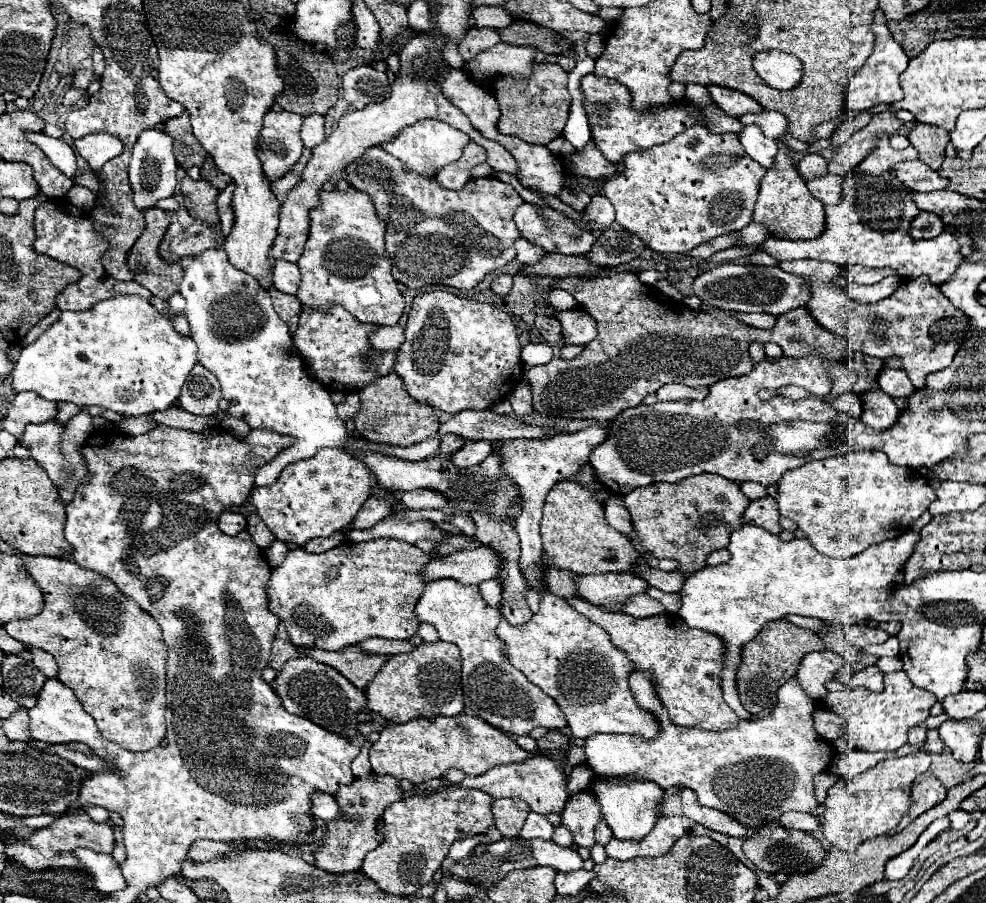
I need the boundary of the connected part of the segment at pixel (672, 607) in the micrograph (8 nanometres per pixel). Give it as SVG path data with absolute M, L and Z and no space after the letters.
M648 586L648 596L656 598L658 602L662 602L662 606L666 608L666 612L670 612L670 614L676 614L676 612L680 610L682 600L680 600L680 596L678 596L678 594L664 594L664 592L660 592L658 588Z

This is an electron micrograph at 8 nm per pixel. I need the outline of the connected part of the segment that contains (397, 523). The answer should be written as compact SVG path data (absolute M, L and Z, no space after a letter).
M394 514L380 520L370 530L350 530L346 534L346 538L352 542L368 542L368 540L376 540L382 536L404 540L410 544L416 544L416 540L420 538L428 538L434 542L444 540L444 532L440 532L432 522L402 522L402 520L396 520Z

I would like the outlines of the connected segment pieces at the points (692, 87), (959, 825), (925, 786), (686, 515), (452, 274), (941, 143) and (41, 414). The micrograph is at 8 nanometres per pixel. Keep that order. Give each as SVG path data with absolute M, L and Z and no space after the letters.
M688 84L686 86L686 100L694 102L694 104L700 104L700 106L706 106L706 104L712 102L708 88L700 86L700 84Z
M954 810L952 814L948 814L948 818L950 818L950 828L952 830L962 830L968 822L970 822L970 814L968 812L964 812L964 810Z
M924 776L918 784L914 784L912 788L912 796L916 798L908 816L914 820L918 818L922 812L926 812L928 808L936 806L938 802L942 802L946 798L946 788L942 786L942 782L936 776Z
M696 474L696 476L688 476L680 482L668 484L668 482L654 482L652 486L644 486L644 488L636 488L630 494L624 496L624 506L628 508L630 516L632 516L632 526L636 536L630 538L632 546L638 552L636 564L638 566L646 566L646 554L654 556L654 558L672 558L676 562L680 562L680 570L684 574L692 574L700 568L706 566L706 558L710 552L726 548L730 534L734 530L740 530L744 526L742 522L742 514L746 510L746 506L750 504L750 500L746 498L746 494L740 490L740 486L724 476L718 474Z
M380 146L370 148L360 158L356 158L346 172L348 180L372 198L380 218L388 224L384 240L392 262L392 276L396 282L408 288L420 290L424 286L440 284L468 290L480 284L488 272L494 272L516 256L514 240L520 238L520 232L512 216L514 210L522 204L522 198L512 186L502 184L496 178L470 178L462 190L448 190L436 178L424 178L416 176L416 172L408 172L400 160L384 152Z
M916 124L914 130L908 132L910 144L918 150L918 156L932 170L938 170L944 160L944 148L948 144L948 132L940 126Z
M20 392L14 398L8 416L2 420L2 428L20 440L28 422L46 422L54 420L56 404L36 396L34 392Z

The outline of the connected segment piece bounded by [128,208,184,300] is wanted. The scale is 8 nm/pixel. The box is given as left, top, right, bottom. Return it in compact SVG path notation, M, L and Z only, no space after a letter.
M148 208L146 210L146 230L144 230L144 234L138 238L136 246L128 254L128 266L130 266L130 272L134 274L134 280L138 284L146 286L160 300L166 300L168 296L176 294L178 286L180 286L180 280L184 276L184 268L178 262L170 264L170 262L162 260L160 254L158 254L158 246L160 246L160 242L164 238L164 232L168 230L168 224L170 224L170 220L168 220L168 214L164 210Z

